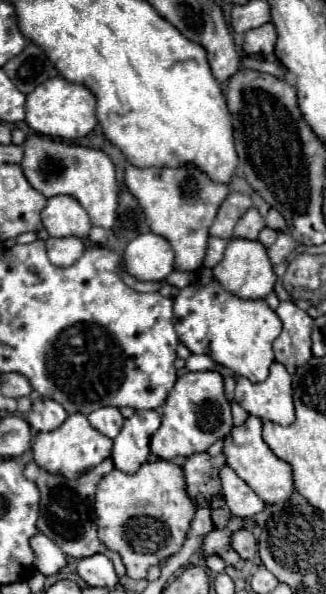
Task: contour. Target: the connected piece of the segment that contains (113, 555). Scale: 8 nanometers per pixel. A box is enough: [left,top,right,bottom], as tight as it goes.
[25,458,125,578]

